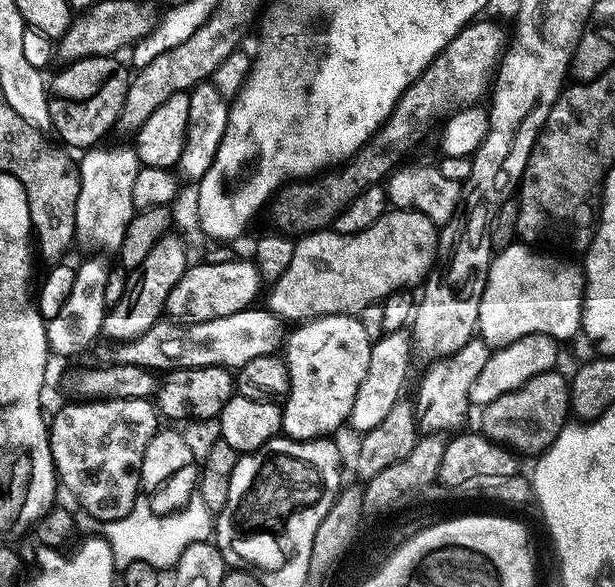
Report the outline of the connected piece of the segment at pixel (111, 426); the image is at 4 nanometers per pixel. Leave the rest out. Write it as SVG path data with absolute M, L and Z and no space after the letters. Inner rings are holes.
M117 399L117 401L81 401L79 403L71 403L72 405L64 405L56 414L51 414L50 424L48 427L48 442L50 443L50 455L52 462L56 468L56 475L61 486L68 488L68 493L93 517L97 523L113 521L114 519L122 519L126 515L130 515L130 511L135 507L138 498L141 496L140 472L142 471L142 455L146 455L146 446L149 445L150 439L154 439L154 435L158 431L158 410L151 400L148 399Z

